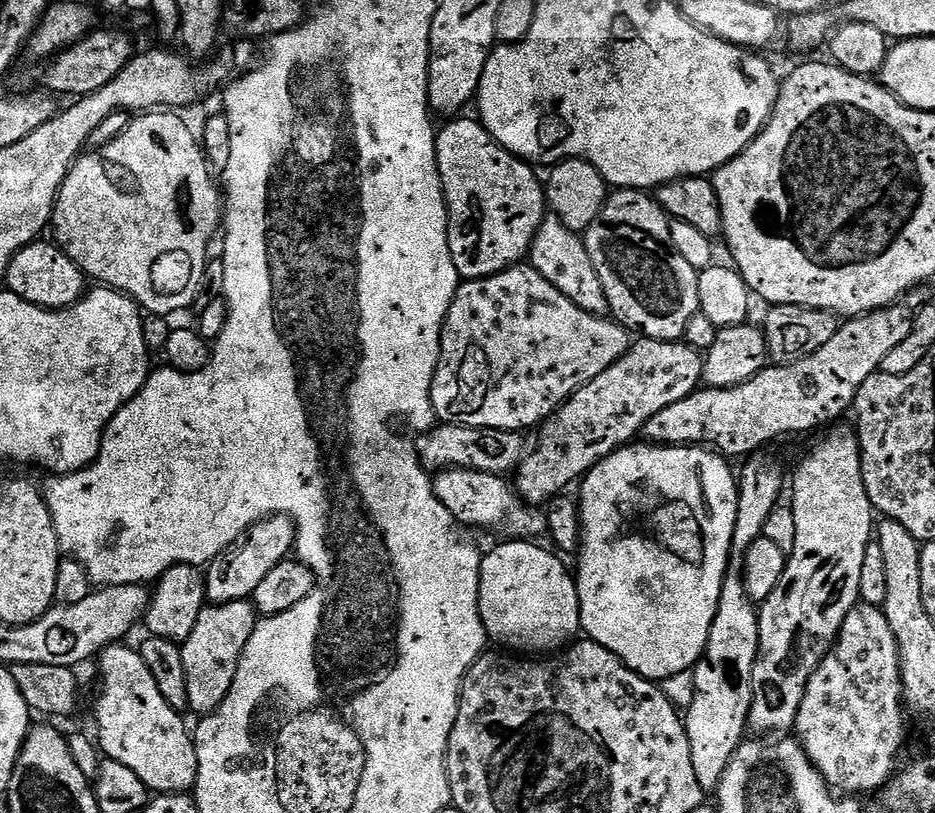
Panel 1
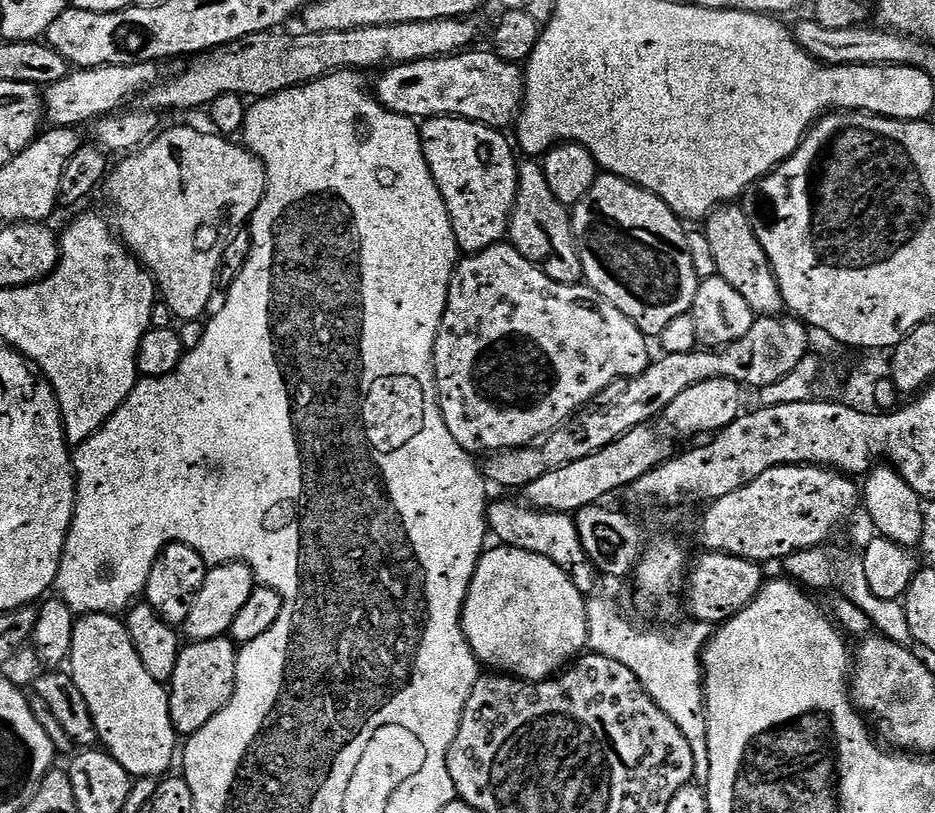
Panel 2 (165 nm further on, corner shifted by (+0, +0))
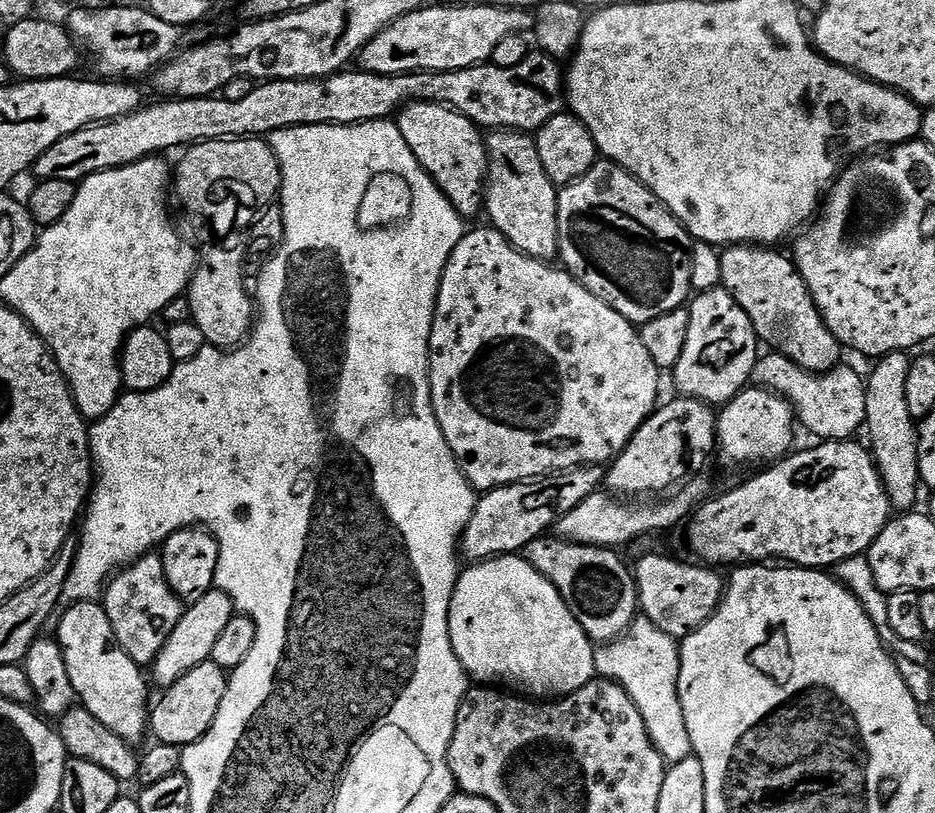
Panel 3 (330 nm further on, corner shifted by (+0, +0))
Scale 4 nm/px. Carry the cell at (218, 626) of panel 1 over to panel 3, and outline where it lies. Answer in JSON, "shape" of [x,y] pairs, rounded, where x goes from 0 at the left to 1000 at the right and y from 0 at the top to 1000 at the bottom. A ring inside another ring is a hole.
{"shape":[[[227,811],[207,819],[190,839],[174,847],[171,862],[160,871],[160,900],[173,915],[190,915],[200,918],[212,913],[222,902],[229,883],[233,883],[233,868],[237,868],[237,859],[242,859],[245,828],[233,819]]]}

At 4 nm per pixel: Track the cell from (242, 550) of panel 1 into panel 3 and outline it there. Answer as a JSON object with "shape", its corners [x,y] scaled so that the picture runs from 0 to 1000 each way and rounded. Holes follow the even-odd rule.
{"shape":[[[234,726],[222,728],[218,734],[212,736],[212,740],[200,744],[196,760],[190,770],[186,770],[186,780],[182,780],[173,804],[169,804],[167,813],[160,818],[161,835],[167,835],[171,840],[170,845],[176,847],[190,839],[195,829],[207,824],[207,819],[227,811],[229,793],[233,791],[233,784],[237,781],[237,775],[242,775],[249,756],[248,737]]]}

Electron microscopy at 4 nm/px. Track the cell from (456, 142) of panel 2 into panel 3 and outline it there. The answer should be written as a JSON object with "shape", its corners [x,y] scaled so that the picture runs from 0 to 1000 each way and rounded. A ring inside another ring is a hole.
{"shape":[[[437,128],[428,134],[426,151],[434,180],[447,194],[460,219],[477,239],[477,244],[497,268],[514,264],[520,251],[522,219],[522,180],[514,159],[492,138],[476,128]]]}

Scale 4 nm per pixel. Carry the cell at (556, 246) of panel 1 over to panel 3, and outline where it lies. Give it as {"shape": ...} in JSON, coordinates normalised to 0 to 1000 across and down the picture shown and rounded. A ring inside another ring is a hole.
{"shape":[[[530,160],[521,169],[522,219],[520,266],[555,310],[572,320],[590,322],[599,312],[596,228],[580,205],[572,171],[563,162]]]}

